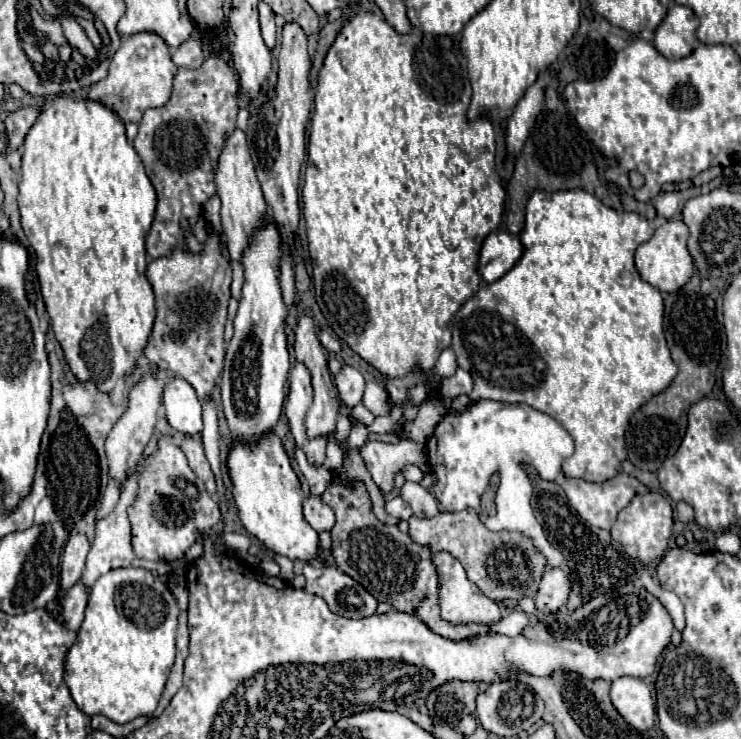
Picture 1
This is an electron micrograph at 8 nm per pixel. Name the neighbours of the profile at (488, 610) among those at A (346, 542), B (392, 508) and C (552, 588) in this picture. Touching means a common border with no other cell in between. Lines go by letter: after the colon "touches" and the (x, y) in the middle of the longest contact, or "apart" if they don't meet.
A: touches (438, 600)
B: apart
C: apart

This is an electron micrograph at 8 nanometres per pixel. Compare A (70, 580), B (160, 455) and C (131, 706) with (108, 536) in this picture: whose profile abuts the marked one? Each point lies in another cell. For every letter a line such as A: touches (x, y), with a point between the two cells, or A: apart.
A: touches (85, 562)
B: touches (129, 519)
C: touches (113, 569)

